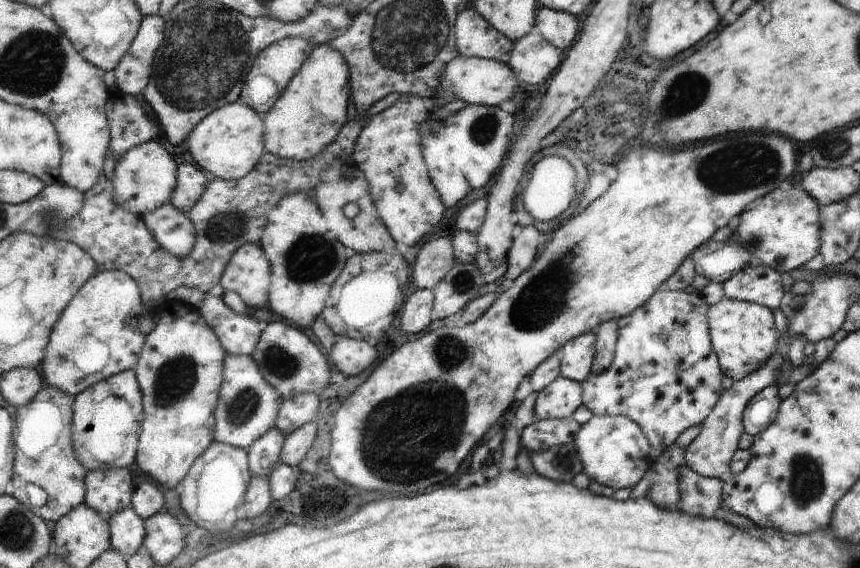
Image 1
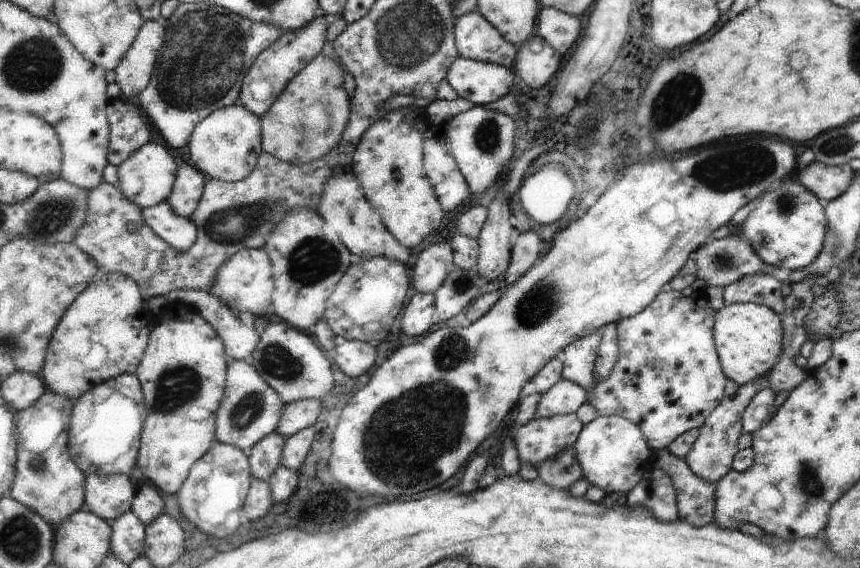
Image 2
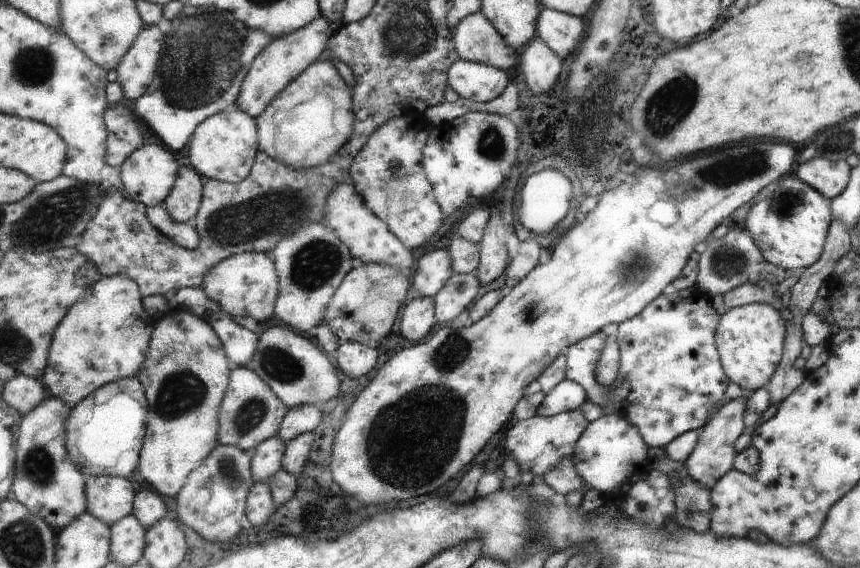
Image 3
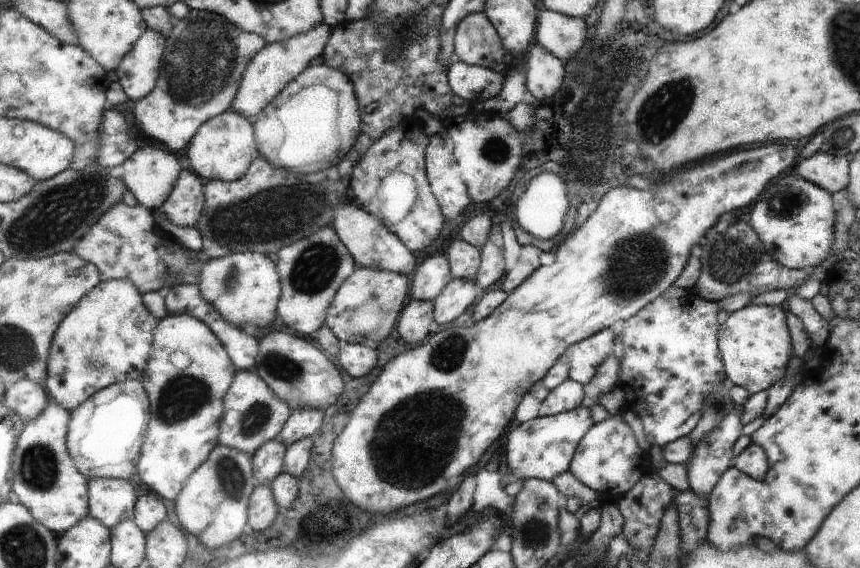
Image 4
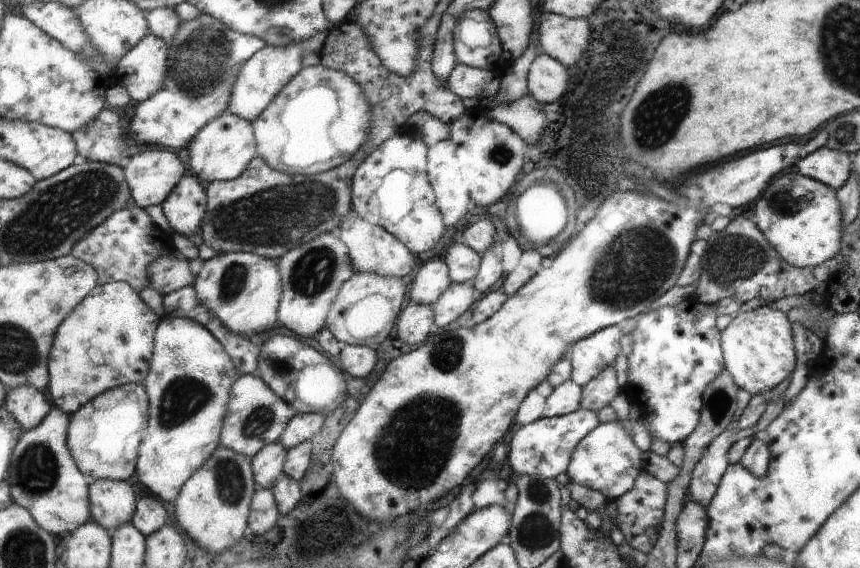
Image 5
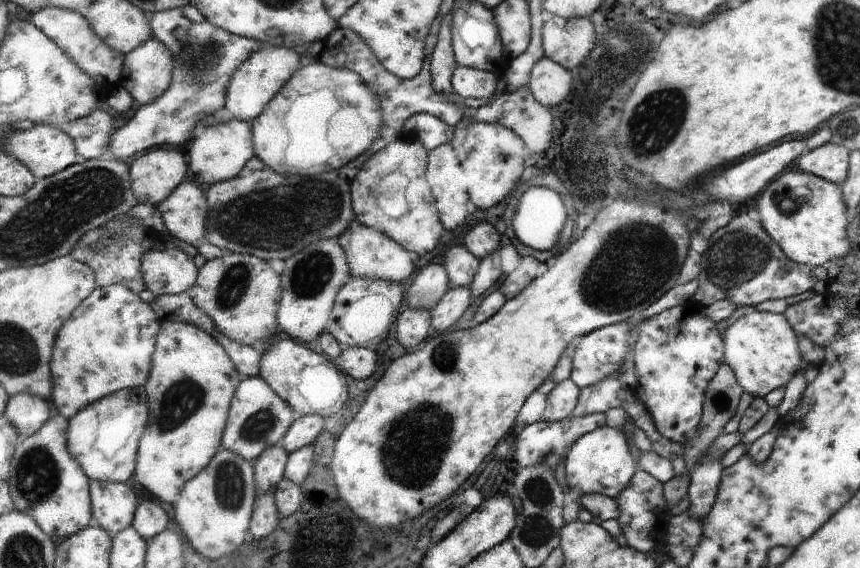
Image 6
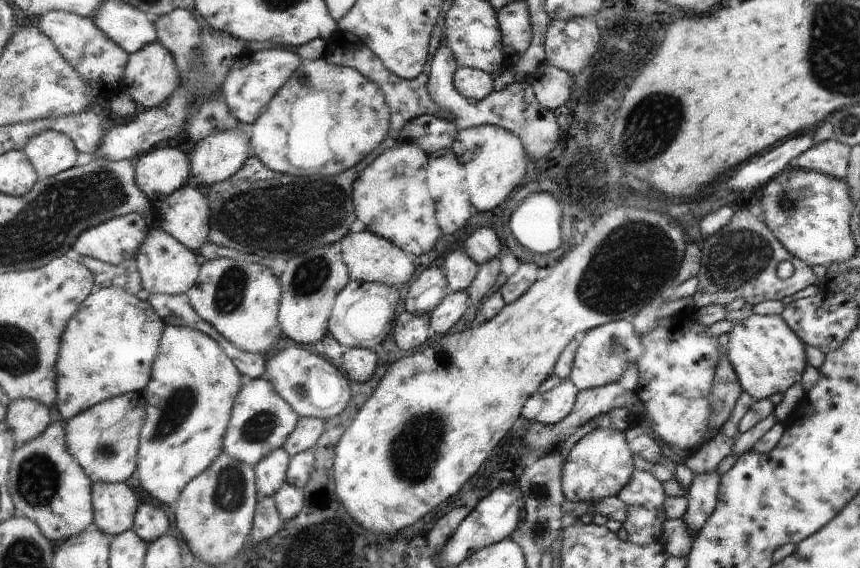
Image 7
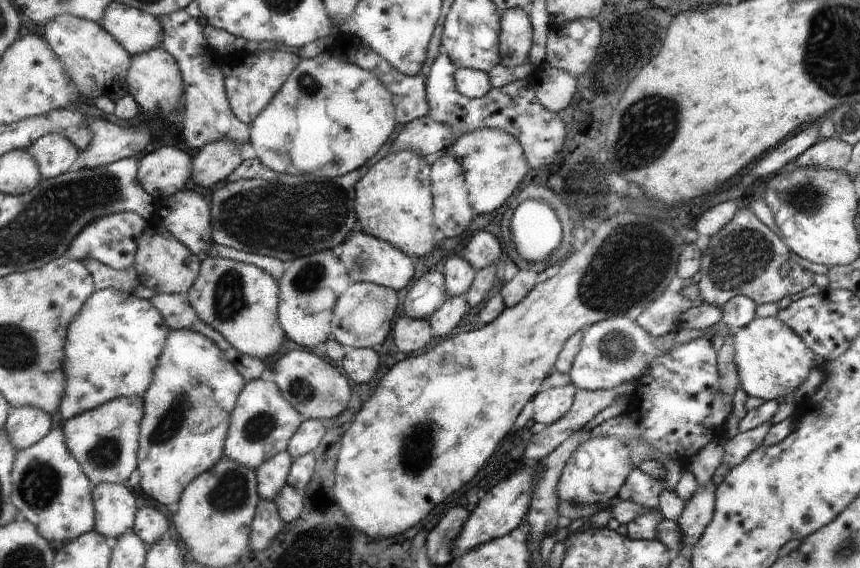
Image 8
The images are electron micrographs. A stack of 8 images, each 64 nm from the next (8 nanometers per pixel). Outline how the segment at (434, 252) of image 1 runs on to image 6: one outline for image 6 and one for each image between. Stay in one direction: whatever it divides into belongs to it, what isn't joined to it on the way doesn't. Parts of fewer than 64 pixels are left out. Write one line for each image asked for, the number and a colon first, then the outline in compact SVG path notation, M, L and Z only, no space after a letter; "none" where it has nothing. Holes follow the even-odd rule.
2: M433 244L429 248L425 248L419 256L417 256L417 264L415 264L415 292L417 294L435 294L447 280L449 274L457 270L455 264L455 252L451 244Z
3: M435 250L419 258L419 268L413 278L413 288L419 298L435 298L445 284L455 276L453 254L449 250Z
4: M445 256L427 258L413 276L413 298L421 302L435 302L441 292L453 282L453 266Z
5: M429 260L421 266L417 278L411 284L411 302L433 306L453 284L449 264L443 260Z
6: M431 264L417 274L413 286L409 288L407 304L409 308L415 310L431 310L445 298L449 290L451 290L451 280L447 268Z

